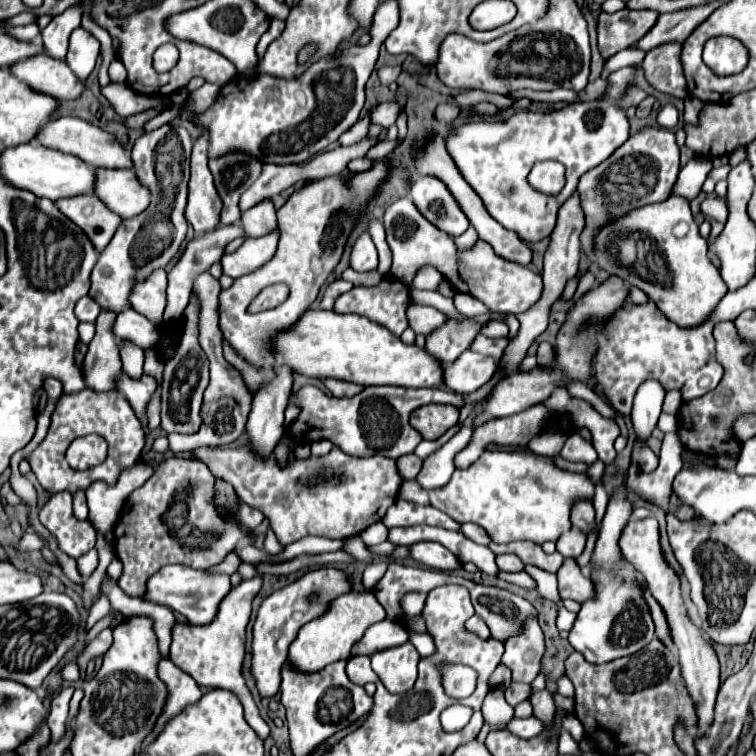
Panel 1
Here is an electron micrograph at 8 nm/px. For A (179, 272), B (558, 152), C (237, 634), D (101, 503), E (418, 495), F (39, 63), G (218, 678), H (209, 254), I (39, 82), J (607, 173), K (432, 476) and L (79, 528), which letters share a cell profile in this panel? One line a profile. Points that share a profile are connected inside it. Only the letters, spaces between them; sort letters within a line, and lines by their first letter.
A H
B
C G
D
E
F I
J
K
L

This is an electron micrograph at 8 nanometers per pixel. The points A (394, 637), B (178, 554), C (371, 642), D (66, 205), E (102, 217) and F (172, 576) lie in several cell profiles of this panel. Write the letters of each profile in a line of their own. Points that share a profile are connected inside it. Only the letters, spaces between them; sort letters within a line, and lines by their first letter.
A C
B
D E
F

